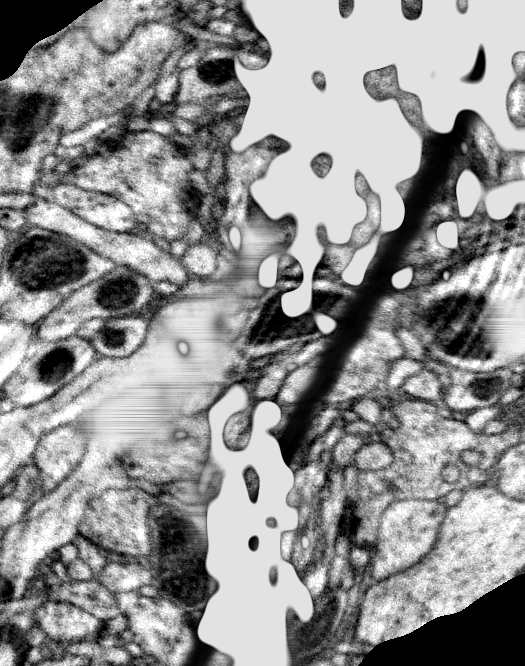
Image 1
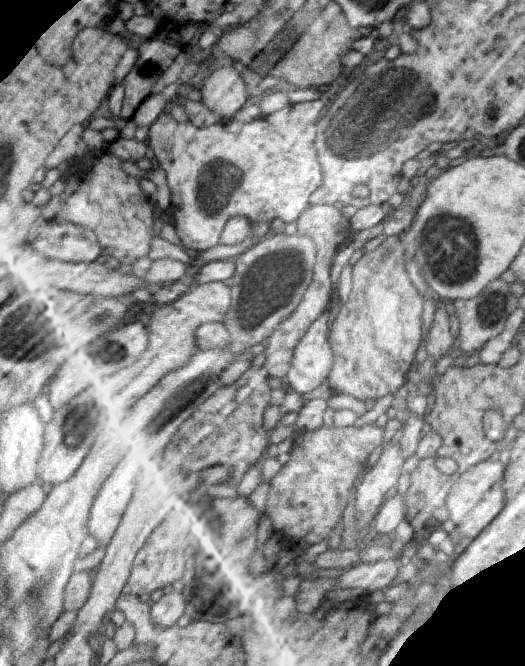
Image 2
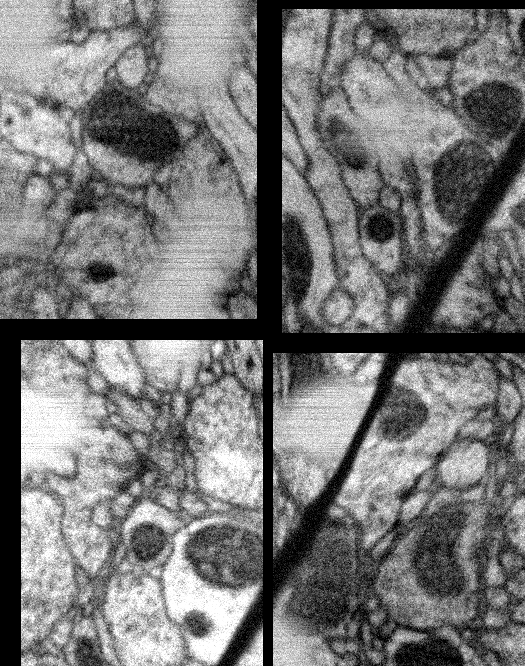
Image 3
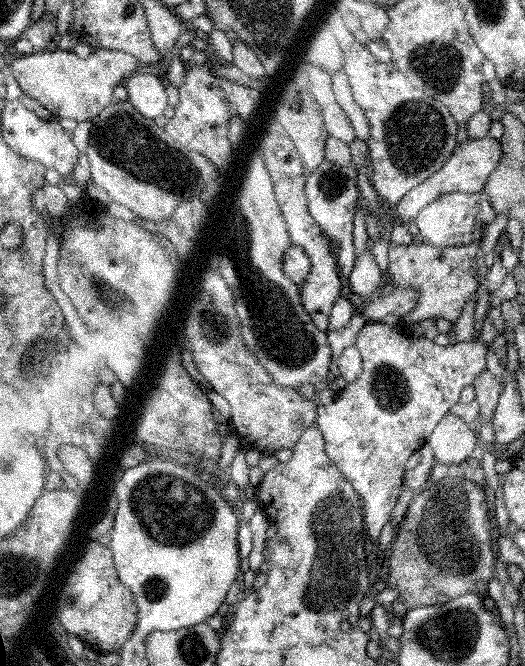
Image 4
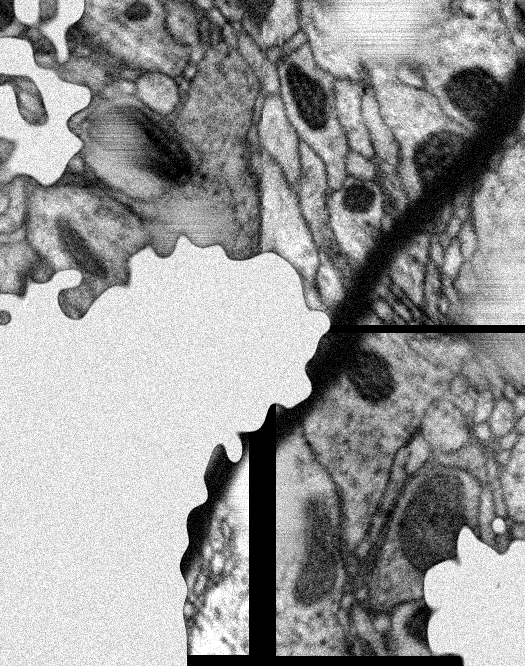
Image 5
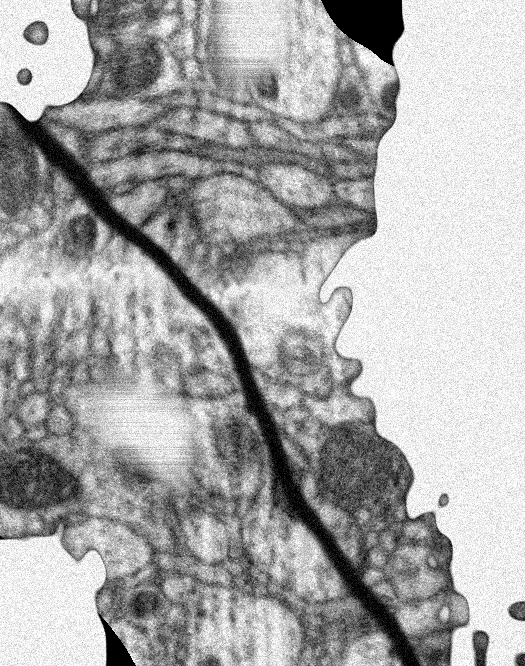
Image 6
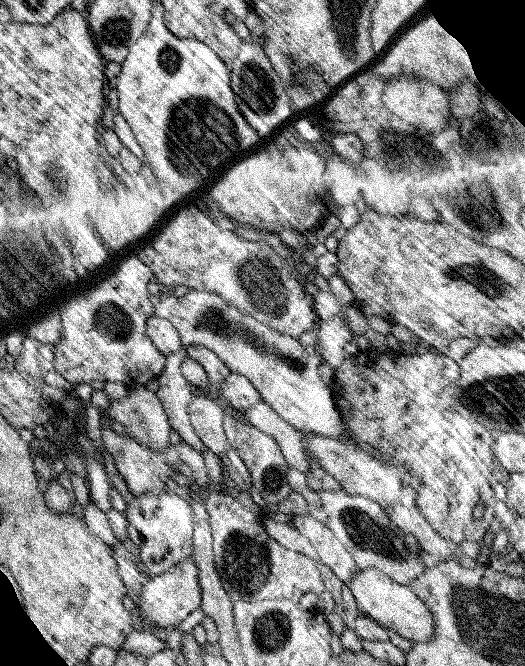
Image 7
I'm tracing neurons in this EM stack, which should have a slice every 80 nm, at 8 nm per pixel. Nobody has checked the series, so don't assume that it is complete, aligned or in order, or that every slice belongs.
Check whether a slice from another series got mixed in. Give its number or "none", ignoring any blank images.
6

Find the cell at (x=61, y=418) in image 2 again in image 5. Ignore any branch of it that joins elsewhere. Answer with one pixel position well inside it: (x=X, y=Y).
(x=307, y=94)

